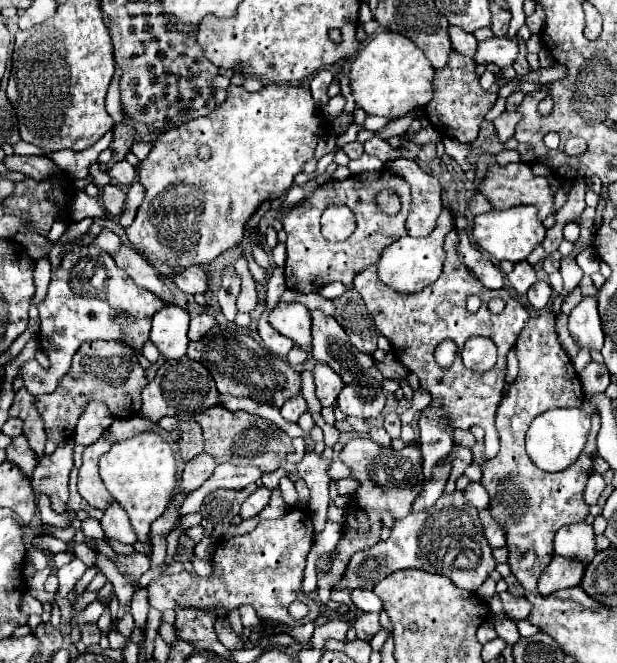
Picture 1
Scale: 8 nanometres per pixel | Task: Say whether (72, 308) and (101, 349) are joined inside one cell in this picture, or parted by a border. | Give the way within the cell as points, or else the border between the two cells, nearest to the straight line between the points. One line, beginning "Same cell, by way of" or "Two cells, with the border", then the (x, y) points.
Two cells, with the border (69, 372), (73, 356), (81, 347), (81, 344), (85, 342), (122, 340), (127, 344), (132, 344), (141, 353)

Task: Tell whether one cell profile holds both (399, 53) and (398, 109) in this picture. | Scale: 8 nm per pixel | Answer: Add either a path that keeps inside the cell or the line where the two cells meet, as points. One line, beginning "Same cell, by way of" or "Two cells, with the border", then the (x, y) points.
Same cell, by way of (396, 82), (398, 96)

